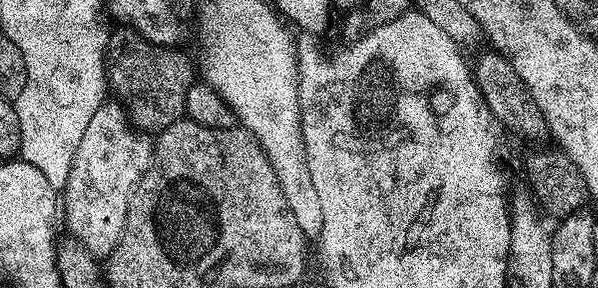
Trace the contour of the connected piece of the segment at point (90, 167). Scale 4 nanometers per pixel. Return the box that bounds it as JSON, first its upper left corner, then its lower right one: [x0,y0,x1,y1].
[62,99,147,259]

